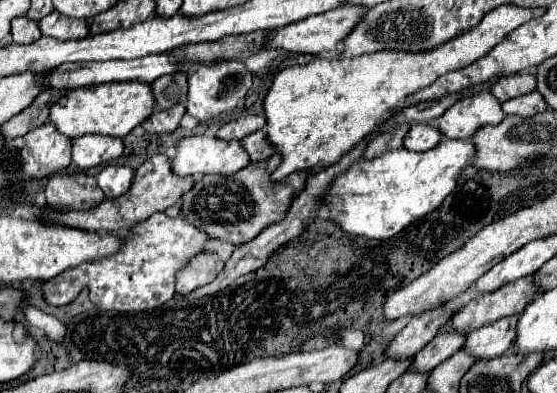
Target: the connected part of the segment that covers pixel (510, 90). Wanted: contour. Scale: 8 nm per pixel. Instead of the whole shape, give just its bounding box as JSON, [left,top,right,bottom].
[490,73,536,101]

